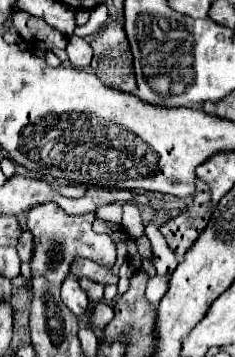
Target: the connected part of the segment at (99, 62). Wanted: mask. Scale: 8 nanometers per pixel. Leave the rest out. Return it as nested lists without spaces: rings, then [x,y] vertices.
[[[116,21],[108,23],[94,35],[90,45],[94,49],[94,59],[90,67],[96,73],[96,77],[112,89],[134,93],[136,79],[134,79],[132,51],[124,27]]]

